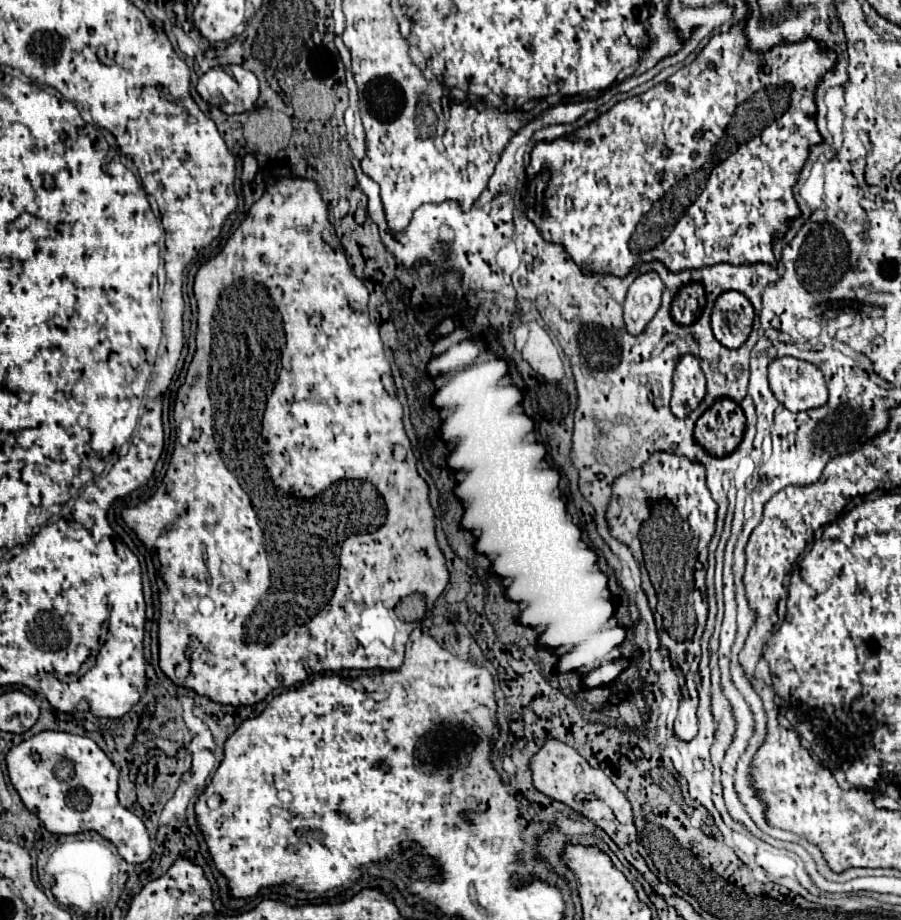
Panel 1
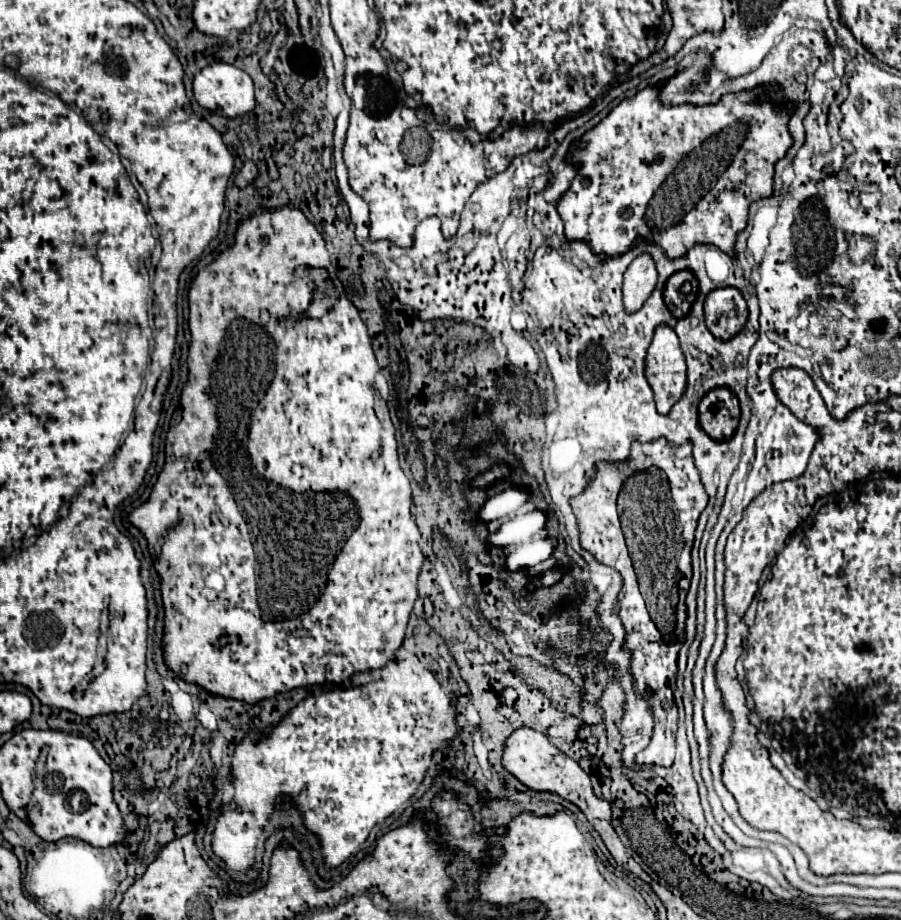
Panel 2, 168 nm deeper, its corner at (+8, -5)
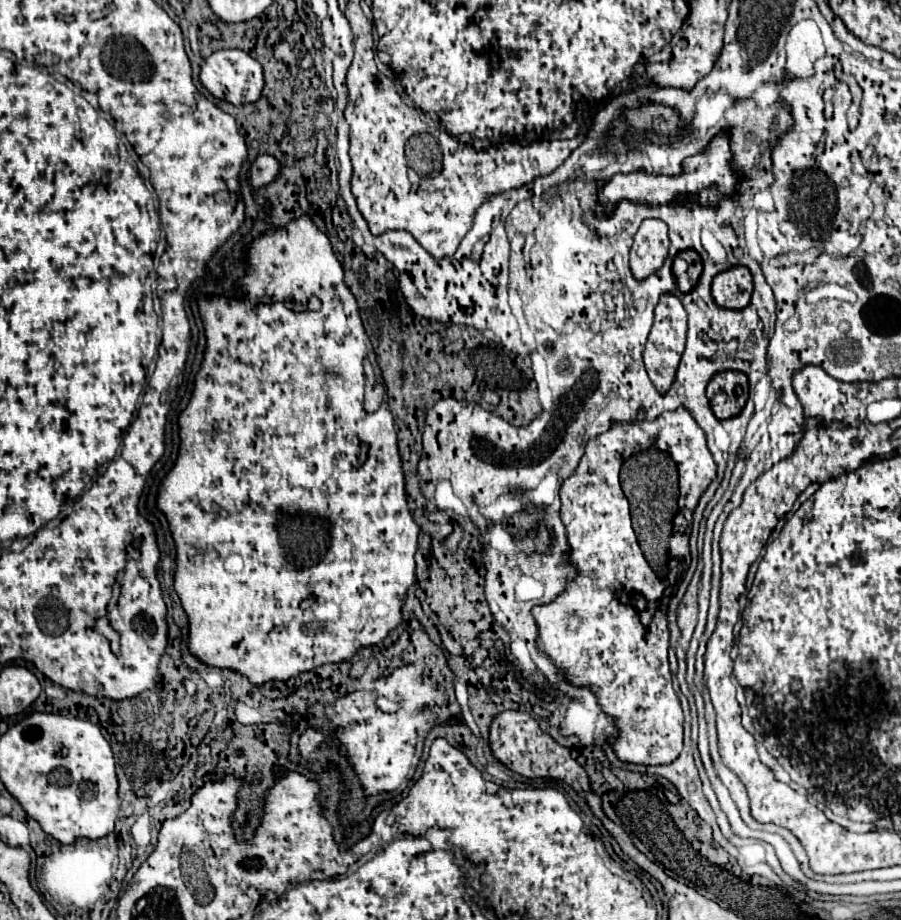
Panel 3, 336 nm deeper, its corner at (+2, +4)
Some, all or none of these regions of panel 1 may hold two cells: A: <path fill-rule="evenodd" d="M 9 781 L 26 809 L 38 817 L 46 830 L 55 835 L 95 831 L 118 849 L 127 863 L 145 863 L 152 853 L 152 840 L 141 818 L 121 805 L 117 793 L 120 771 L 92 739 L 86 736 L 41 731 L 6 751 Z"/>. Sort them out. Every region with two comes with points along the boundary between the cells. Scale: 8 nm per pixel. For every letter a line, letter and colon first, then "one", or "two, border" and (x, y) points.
A: one

